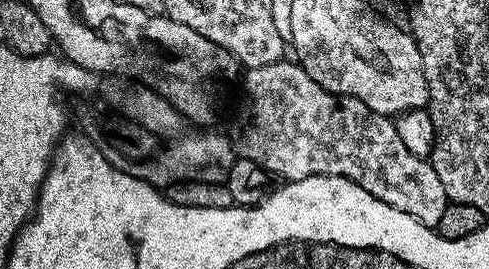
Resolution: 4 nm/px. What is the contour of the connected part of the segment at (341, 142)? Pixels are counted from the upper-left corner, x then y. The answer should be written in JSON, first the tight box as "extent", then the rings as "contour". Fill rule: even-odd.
{"extent":[231,60,450,227],"contour":[[[282,60],[275,64],[263,64],[263,68],[246,69],[245,94],[249,99],[241,106],[241,119],[231,133],[231,141],[237,158],[246,158],[259,164],[270,175],[281,177],[285,182],[307,180],[307,176],[326,174],[343,176],[359,188],[371,192],[379,200],[407,212],[424,226],[436,227],[450,201],[445,194],[443,183],[435,172],[432,161],[414,154],[403,144],[402,137],[396,131],[392,117],[371,112],[363,100],[351,96],[332,94],[311,76],[295,60]]]}

